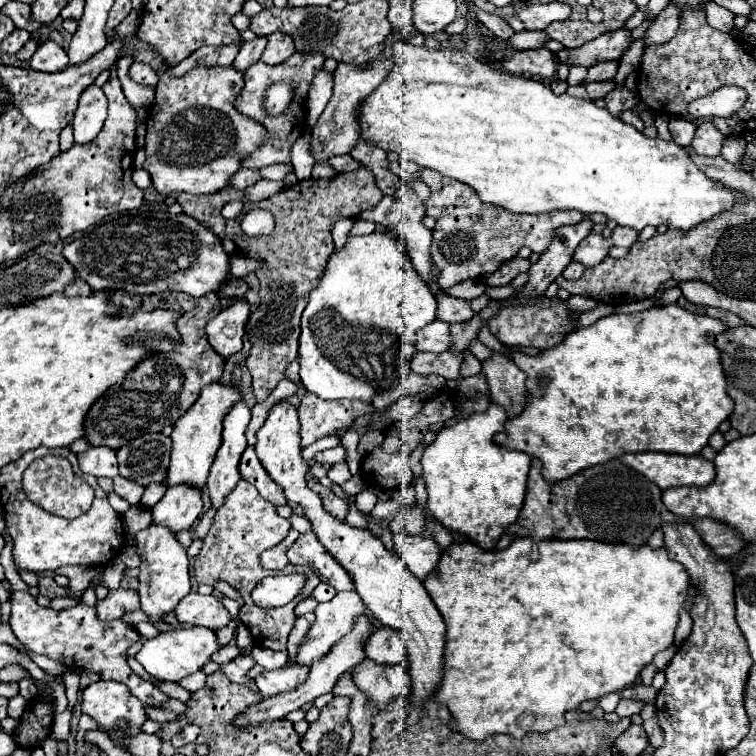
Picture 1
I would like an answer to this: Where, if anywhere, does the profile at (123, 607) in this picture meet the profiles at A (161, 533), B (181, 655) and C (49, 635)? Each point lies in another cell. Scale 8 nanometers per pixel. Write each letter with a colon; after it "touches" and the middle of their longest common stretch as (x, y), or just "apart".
A: touches (139, 598)
B: apart
C: touches (104, 619)

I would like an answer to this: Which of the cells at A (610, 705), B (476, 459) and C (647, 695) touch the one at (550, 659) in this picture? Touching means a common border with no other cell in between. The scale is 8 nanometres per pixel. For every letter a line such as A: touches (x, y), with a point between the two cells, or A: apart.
A: touches (610, 692)
B: touches (480, 546)
C: touches (627, 687)

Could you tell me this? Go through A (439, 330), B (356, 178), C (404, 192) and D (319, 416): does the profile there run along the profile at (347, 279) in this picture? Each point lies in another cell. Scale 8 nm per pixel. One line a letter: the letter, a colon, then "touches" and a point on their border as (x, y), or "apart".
A: touches (418, 331)
B: touches (307, 303)
C: touches (413, 265)
D: touches (337, 399)

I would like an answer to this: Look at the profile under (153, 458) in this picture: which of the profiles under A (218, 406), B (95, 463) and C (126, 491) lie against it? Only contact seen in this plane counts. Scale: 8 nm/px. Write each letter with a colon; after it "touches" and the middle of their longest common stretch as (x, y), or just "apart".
A: touches (169, 460)
B: touches (117, 461)
C: touches (131, 480)

